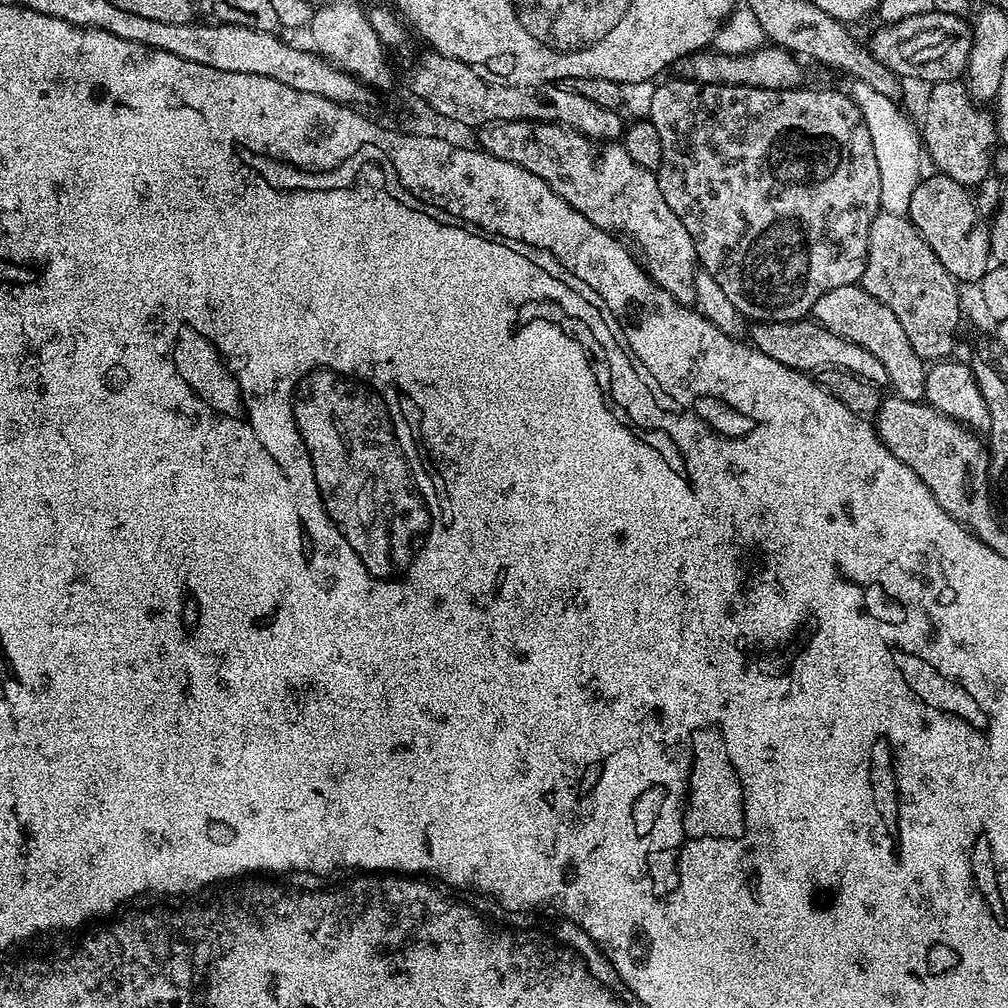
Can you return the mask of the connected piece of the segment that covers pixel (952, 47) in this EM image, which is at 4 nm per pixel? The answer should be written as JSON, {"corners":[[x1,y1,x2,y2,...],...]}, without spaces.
{"corners":[[933,10,880,26,872,36,870,51,882,66,901,78,909,76,913,82,928,80,936,83,959,79,967,71,971,45,971,25,965,17]]}

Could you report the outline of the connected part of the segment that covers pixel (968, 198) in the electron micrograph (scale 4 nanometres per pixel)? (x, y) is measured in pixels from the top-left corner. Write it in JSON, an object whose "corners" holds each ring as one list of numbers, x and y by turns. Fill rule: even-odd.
{"corners":[[943,174,931,175,925,175,918,186,914,186,906,215,917,228,918,234,928,243,930,250,934,250,938,262,946,266,957,282,961,285,979,285,993,263,989,225,976,209,973,193,965,185]]}

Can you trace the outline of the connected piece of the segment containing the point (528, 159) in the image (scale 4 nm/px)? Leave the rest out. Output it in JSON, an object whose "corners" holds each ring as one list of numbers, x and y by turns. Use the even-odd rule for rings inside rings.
{"corners":[[499,120,493,124,484,124,478,130,478,136,478,144,483,151,489,152,494,158,514,162,530,170,530,174,538,174,538,178,549,184,567,204,574,206,578,214,590,218,594,226,623,241,647,276,662,286,662,290,666,290,680,304,695,305,694,278,698,271,698,261,694,242,686,226,682,226,678,214,666,206,666,198,662,198,662,190,658,190,656,173,640,168,638,162,626,154,623,143,605,143,604,152,599,152,596,149,599,147,581,132,564,124,538,124,535,120]]}

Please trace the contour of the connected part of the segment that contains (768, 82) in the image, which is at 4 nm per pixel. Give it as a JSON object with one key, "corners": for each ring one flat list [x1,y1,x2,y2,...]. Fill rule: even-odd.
{"corners":[[765,46,756,48,753,52,746,54,726,54,715,50,702,52,691,52,677,60,674,72,681,80,693,80,699,84,741,84,747,88,798,88,805,83,804,68,793,53,787,52,785,48]]}

